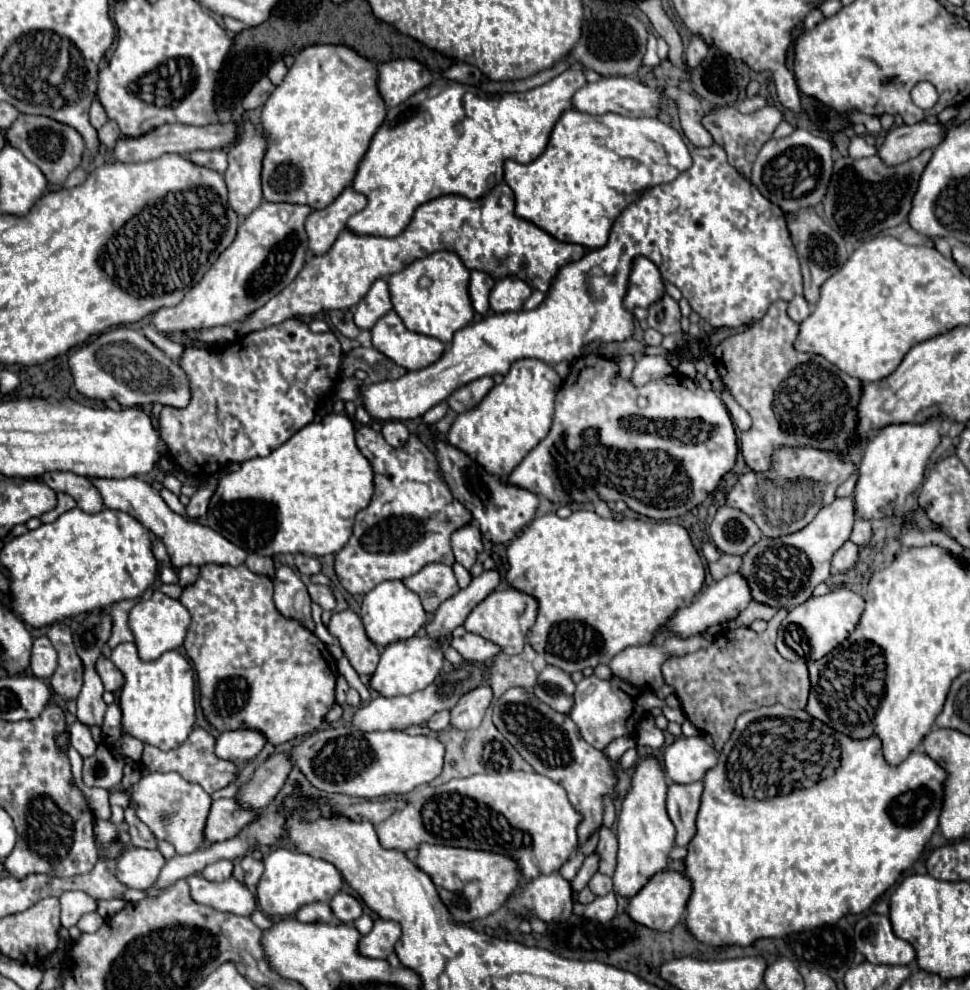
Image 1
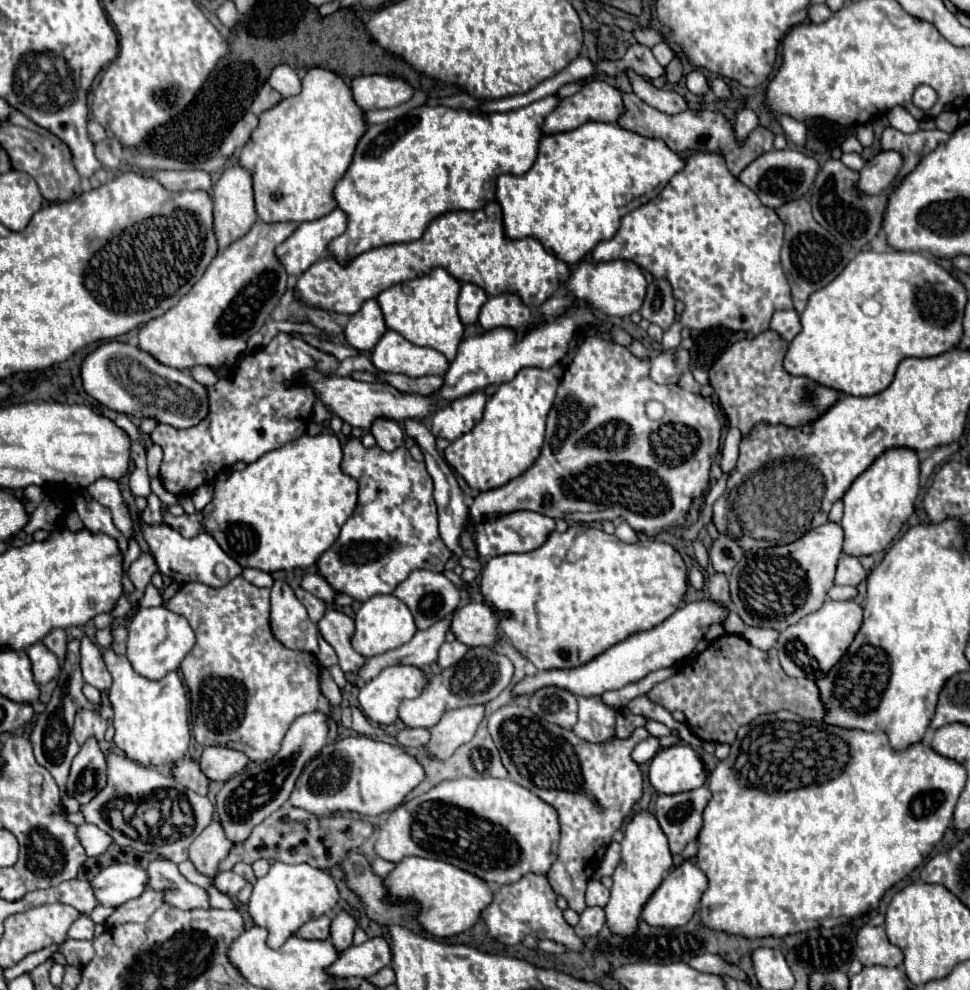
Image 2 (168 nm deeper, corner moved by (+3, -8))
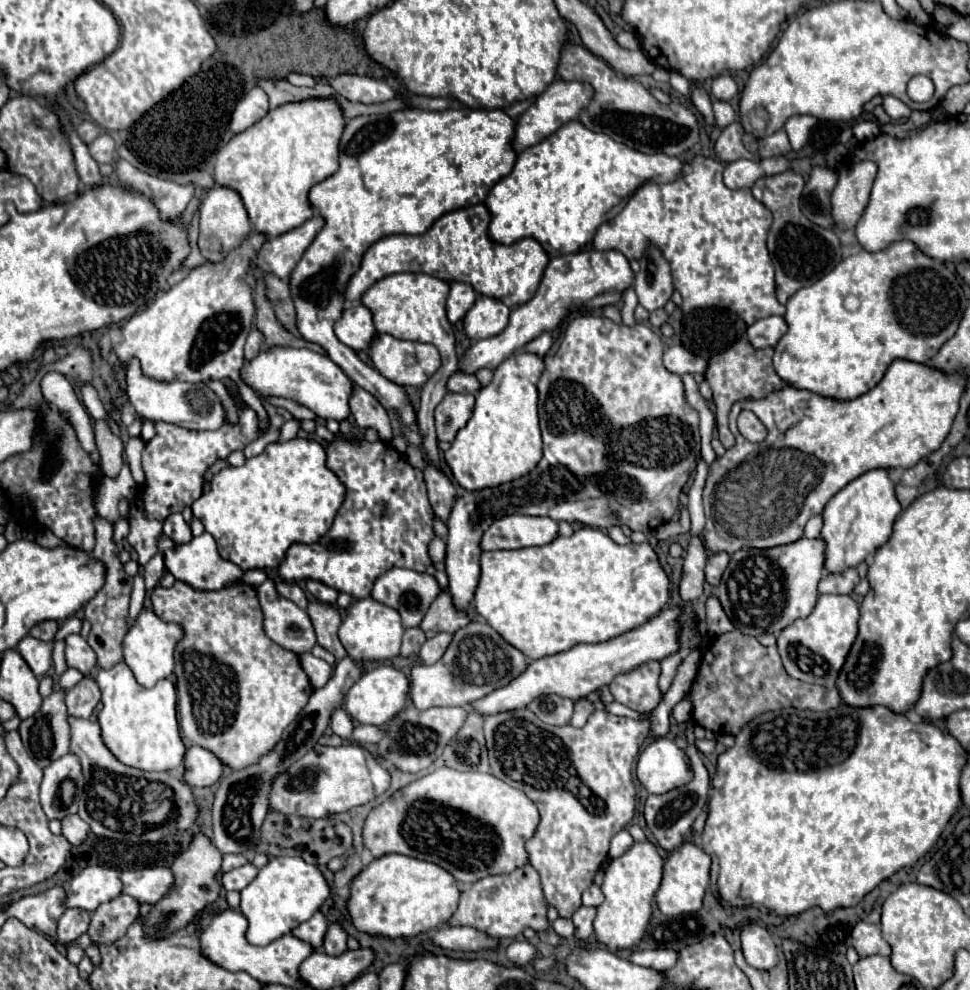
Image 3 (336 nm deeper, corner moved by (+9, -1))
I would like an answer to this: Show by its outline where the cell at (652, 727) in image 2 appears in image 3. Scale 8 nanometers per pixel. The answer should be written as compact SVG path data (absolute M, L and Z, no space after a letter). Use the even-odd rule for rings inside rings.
M611 701L611 703L607 703L607 705L605 705L605 709L607 709L611 715L625 715L625 717L633 717L633 719L641 717L639 713L635 713L633 709L629 709L629 707L625 707L625 705L617 703L617 701Z

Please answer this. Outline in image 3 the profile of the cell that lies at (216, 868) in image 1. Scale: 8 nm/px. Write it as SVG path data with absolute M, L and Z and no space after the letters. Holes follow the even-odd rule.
M247 863L243 867L237 867L237 869L229 871L229 873L223 873L221 883L227 891L231 891L231 889L241 891L241 889L245 889L245 885L249 885L257 877L257 873L259 873L259 869L253 863Z

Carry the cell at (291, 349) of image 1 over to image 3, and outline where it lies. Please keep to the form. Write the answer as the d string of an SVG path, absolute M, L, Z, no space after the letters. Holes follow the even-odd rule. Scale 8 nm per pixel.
M251 407L239 409L241 421L237 425L225 423L217 431L189 431L179 425L171 423L155 423L157 435L147 441L143 453L143 471L145 483L139 487L139 497L143 501L143 515L147 519L165 521L171 513L181 513L185 507L191 507L203 495L203 475L205 471L217 461L225 459L231 451L245 449L253 439L261 437L263 433L257 431L259 419Z

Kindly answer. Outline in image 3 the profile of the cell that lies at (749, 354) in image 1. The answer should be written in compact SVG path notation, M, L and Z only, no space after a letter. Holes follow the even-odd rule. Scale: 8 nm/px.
M741 339L727 351L711 357L705 379L713 389L713 401L717 407L715 417L717 417L717 429L719 429L719 441L723 443L725 449L731 449L735 445L735 437L731 435L731 431L727 427L727 415L729 415L731 405L739 399L763 399L765 395L769 395L769 391L777 391L777 389L785 387L785 383L779 379L779 375L773 369L771 357L773 357L771 347L753 349L747 339Z

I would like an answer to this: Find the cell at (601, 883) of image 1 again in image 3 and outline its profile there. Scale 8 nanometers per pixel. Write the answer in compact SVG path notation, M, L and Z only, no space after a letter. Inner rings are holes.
M593 883L585 893L583 893L583 905L585 907L599 907L603 903L603 893L601 889Z

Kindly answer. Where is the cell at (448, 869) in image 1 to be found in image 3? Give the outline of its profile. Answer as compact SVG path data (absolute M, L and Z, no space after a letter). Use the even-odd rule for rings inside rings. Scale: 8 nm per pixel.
M383 855L373 859L351 881L347 913L353 925L369 935L413 937L429 929L437 929L449 921L457 909L459 889L455 879L435 863L425 863L405 855Z

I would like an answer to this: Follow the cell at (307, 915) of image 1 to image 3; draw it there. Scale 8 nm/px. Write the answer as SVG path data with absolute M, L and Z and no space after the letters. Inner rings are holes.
M317 911L317 913L313 913L313 917L309 921L297 925L291 933L297 939L309 943L315 951L319 951L323 947L323 939L325 939L325 933L327 933L327 921L321 915L321 911Z

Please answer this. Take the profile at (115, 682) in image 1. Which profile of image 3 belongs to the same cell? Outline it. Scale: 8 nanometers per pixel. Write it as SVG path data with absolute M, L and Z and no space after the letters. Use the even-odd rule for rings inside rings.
M81 635L65 637L65 659L69 667L79 669L83 675L93 675L97 667L97 655Z

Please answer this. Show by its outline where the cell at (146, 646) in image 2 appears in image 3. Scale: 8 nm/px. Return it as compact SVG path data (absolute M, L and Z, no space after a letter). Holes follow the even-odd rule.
M143 609L139 617L135 619L131 631L123 639L123 653L125 653L125 663L133 671L135 679L143 687L153 687L157 681L171 677L173 673L173 647L181 641L181 627L175 623L165 623L153 615L153 611Z

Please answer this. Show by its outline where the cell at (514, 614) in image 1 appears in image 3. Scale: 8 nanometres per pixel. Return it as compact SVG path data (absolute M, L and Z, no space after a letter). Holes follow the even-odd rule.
M441 591L437 595L437 599L431 603L427 615L421 621L421 629L423 631L445 631L445 633L455 633L457 629L465 627L465 623L469 623L469 617L463 611L457 611L451 603L451 595L447 591Z

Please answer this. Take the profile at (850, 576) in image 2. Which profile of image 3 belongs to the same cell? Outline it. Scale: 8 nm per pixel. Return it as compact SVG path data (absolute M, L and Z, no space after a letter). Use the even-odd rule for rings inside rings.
M855 569L843 571L841 575L825 575L825 577L819 581L819 593L851 595L857 583L859 583L859 575L857 575Z

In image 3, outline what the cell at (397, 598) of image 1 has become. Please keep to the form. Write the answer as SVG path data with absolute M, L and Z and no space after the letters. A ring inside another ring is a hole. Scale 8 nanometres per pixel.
M371 597L351 603L351 607L347 609L347 617L339 627L339 639L347 655L361 665L377 665L395 659L401 649L401 637L403 637L403 625L399 613L393 611L391 607L385 607L383 603L377 603Z

